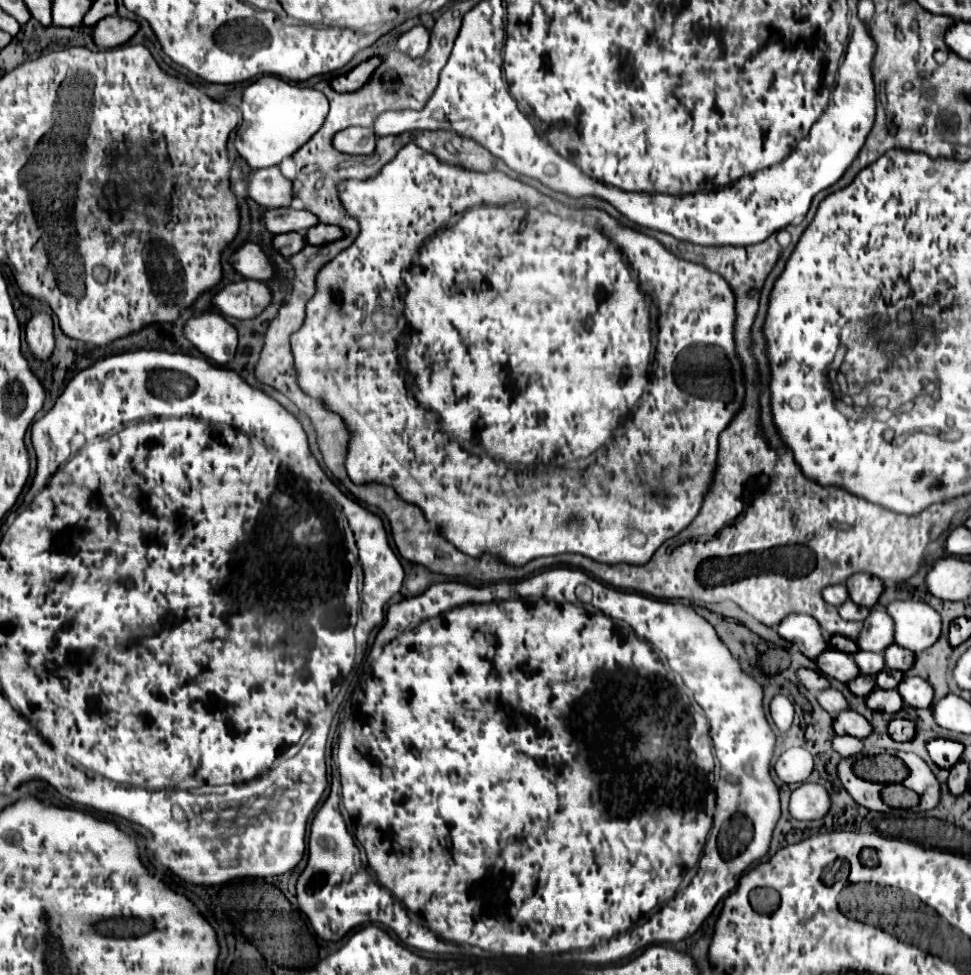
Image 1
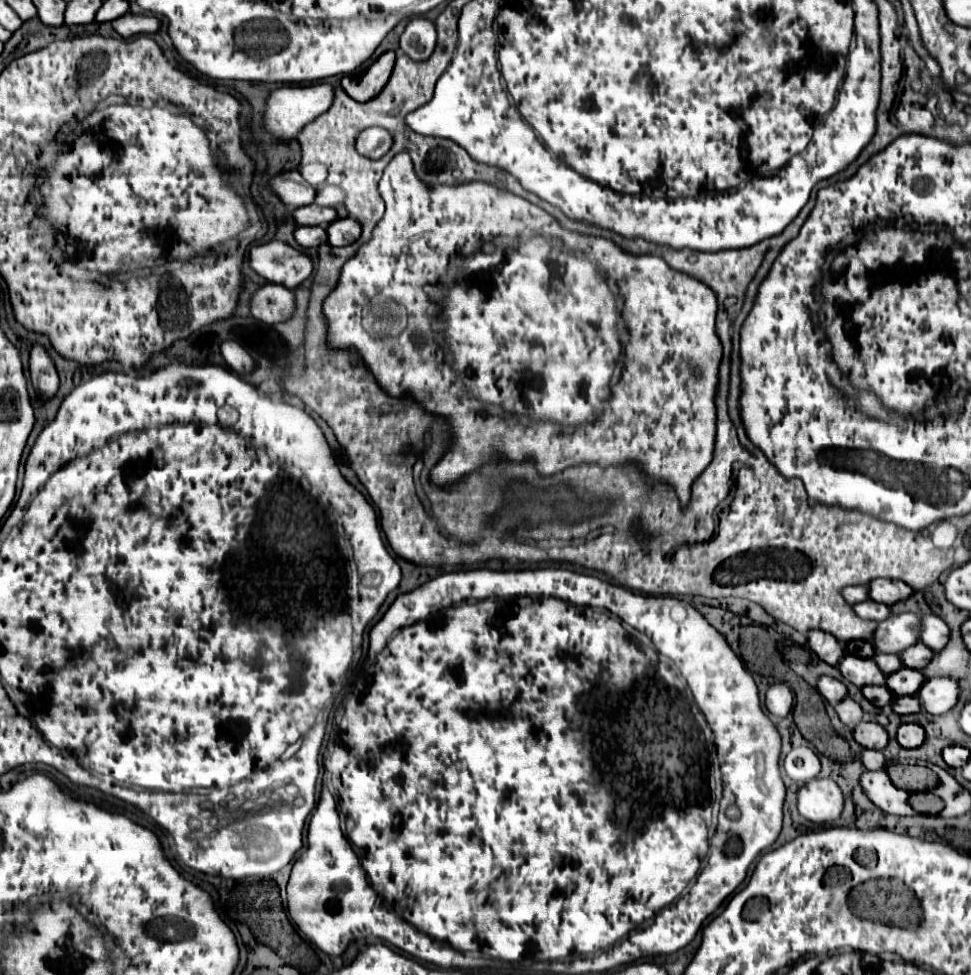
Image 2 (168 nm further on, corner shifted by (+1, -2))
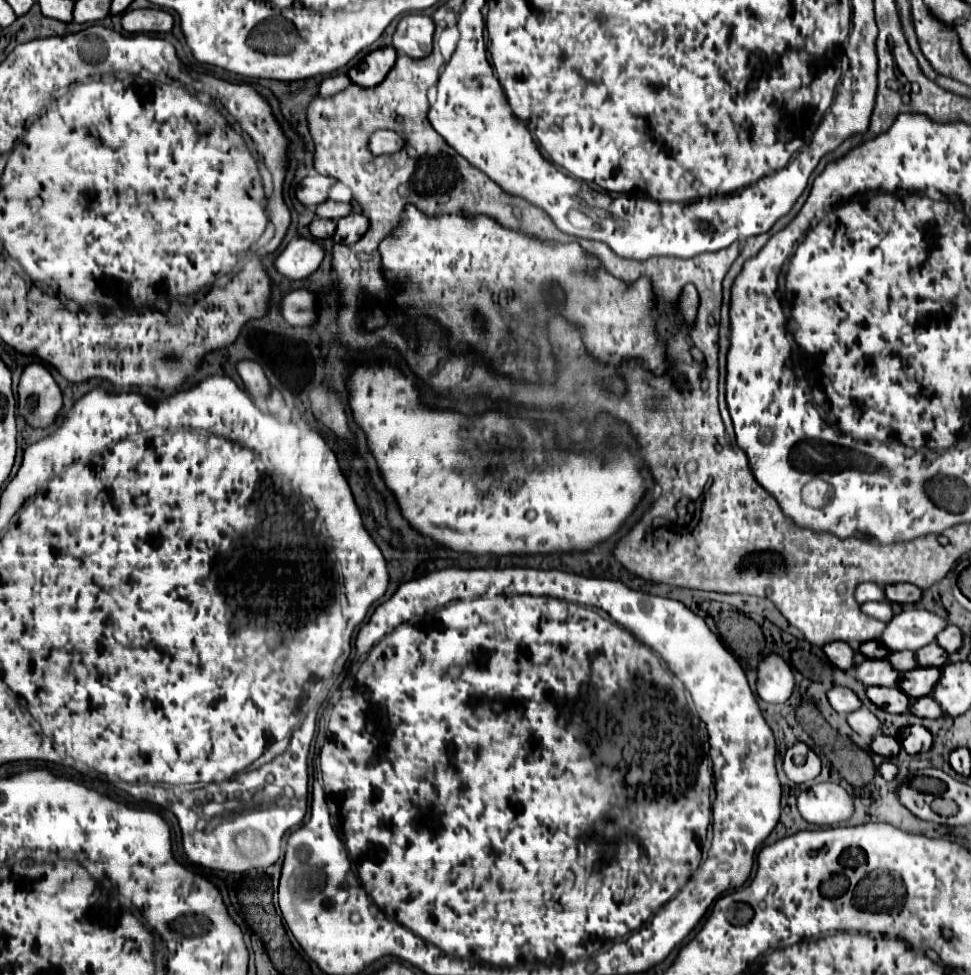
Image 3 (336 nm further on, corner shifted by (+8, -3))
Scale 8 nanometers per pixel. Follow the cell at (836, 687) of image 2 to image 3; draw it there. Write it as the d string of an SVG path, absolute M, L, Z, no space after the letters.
M832 686L826 692L826 698L838 714L848 714L848 712L854 712L856 708L862 706L858 696L850 688L844 688L844 686Z

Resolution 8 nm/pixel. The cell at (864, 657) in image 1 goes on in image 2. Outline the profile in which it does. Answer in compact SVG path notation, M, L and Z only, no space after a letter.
M875 655L875 661L877 661L877 665L881 667L881 671L885 675L895 673L903 667L903 661L899 659L899 655Z

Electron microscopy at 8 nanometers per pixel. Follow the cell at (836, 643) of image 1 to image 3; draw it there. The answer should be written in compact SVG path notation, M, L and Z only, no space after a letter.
M870 640L870 642L864 642L860 648L860 654L864 654L866 658L886 658L888 656L888 650L876 642L876 640Z

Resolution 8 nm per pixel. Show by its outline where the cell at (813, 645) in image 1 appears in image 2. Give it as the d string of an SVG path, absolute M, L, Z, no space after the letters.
M809 631L809 645L825 663L829 663L833 667L837 667L839 659L845 655L839 641L823 631Z

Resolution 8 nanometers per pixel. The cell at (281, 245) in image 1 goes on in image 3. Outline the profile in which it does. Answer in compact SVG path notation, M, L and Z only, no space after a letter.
M316 218L310 224L310 234L316 240L328 240L328 238L332 238L334 230L336 230L336 222L334 220L320 220L320 218Z

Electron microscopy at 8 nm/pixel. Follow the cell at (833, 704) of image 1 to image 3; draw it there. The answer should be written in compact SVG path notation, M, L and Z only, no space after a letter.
M858 708L850 714L846 714L846 722L850 724L850 728L856 734L860 734L866 740L870 740L876 732L880 732L880 722L868 708Z

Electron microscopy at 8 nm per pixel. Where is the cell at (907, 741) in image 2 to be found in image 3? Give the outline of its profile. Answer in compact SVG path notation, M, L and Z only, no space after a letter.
M906 726L896 736L908 754L918 754L932 746L932 734L924 726Z

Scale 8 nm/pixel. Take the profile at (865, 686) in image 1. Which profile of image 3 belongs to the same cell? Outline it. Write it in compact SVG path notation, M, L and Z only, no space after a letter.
M866 688L866 696L870 698L872 704L876 704L878 708L882 708L890 714L908 712L910 700L898 688Z

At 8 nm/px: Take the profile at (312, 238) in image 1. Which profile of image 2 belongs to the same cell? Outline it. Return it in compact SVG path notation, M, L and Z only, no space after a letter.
M345 217L345 219L337 219L327 227L327 235L329 235L329 243L333 247L345 247L351 245L359 239L361 235L361 227L359 221L353 217Z

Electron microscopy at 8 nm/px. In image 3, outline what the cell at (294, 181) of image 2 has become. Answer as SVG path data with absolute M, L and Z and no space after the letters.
M306 176L298 186L296 186L296 198L304 204L304 206L314 206L314 204L322 204L328 198L328 188L334 184L336 180L328 180L326 176Z

